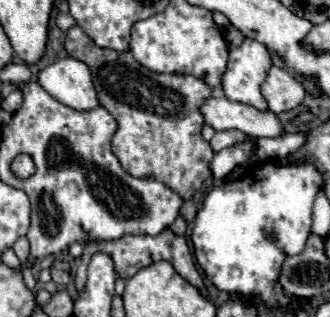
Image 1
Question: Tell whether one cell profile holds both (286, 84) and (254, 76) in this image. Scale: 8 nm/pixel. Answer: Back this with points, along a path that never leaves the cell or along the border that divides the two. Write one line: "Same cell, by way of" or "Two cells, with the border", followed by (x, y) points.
Two cells, with the border (269, 109), (266, 99), (264, 98), (264, 96), (262, 96), (261, 85), (265, 82), (267, 73), (270, 71), (270, 68), (275, 63)

